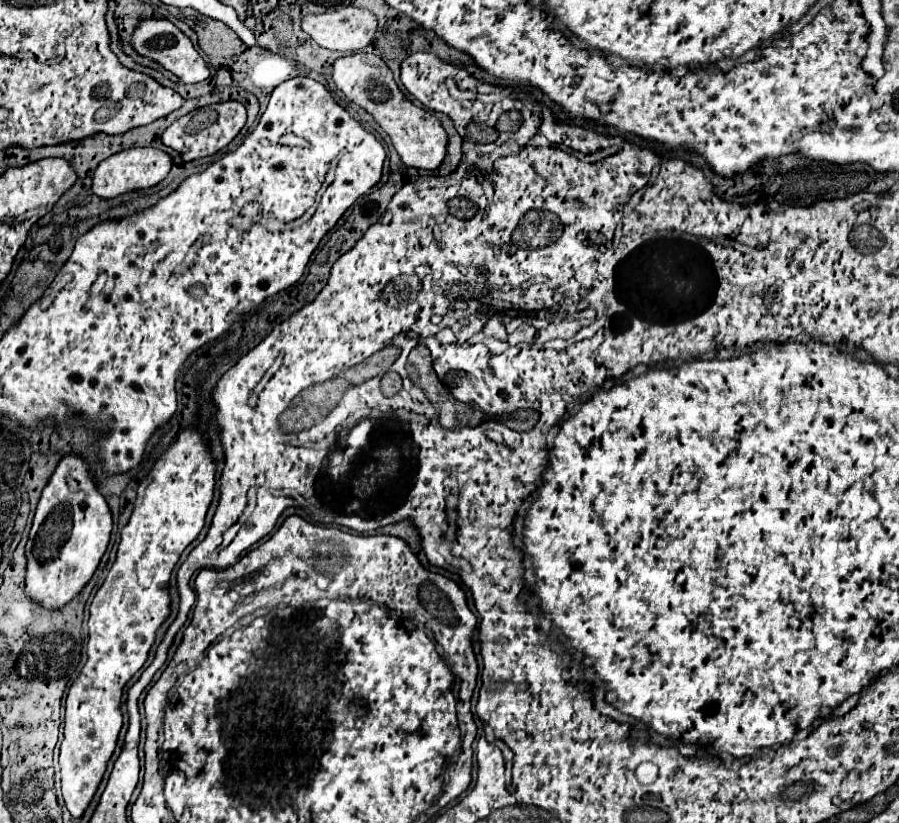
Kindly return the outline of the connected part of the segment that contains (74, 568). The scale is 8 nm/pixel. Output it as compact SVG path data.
M77 453L63 455L37 503L27 541L27 593L45 609L67 605L95 573L111 537L111 509L99 493L85 459Z

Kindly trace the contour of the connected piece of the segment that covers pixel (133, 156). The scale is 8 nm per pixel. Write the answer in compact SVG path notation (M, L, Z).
M133 147L105 159L93 173L92 192L101 199L115 199L121 193L145 191L161 183L171 169L171 157L153 147Z

